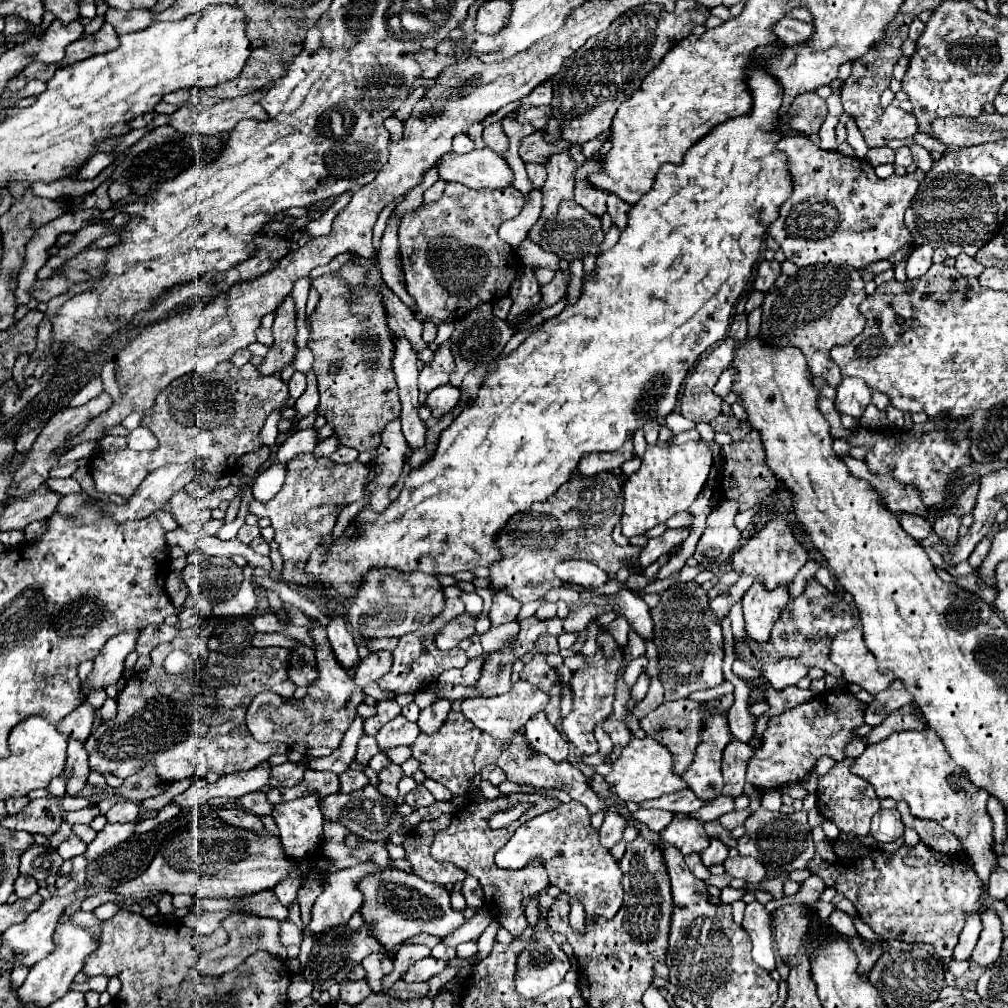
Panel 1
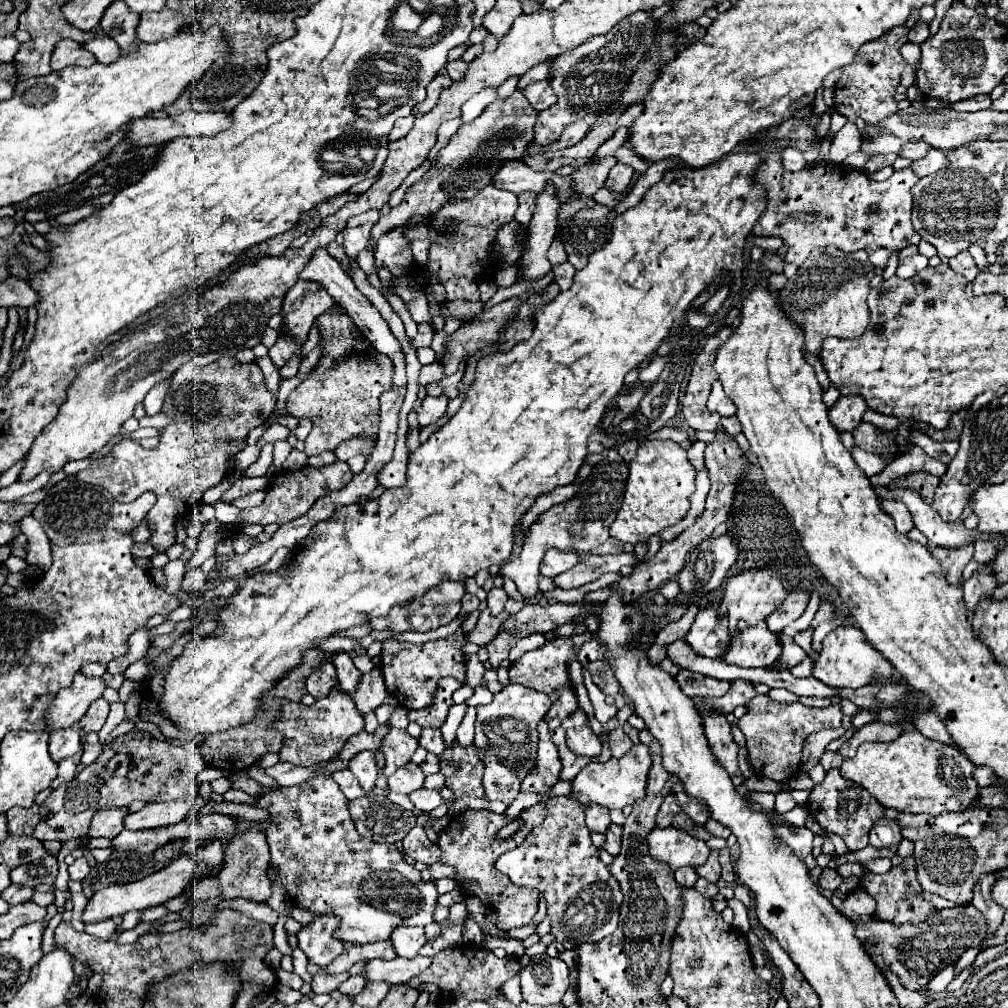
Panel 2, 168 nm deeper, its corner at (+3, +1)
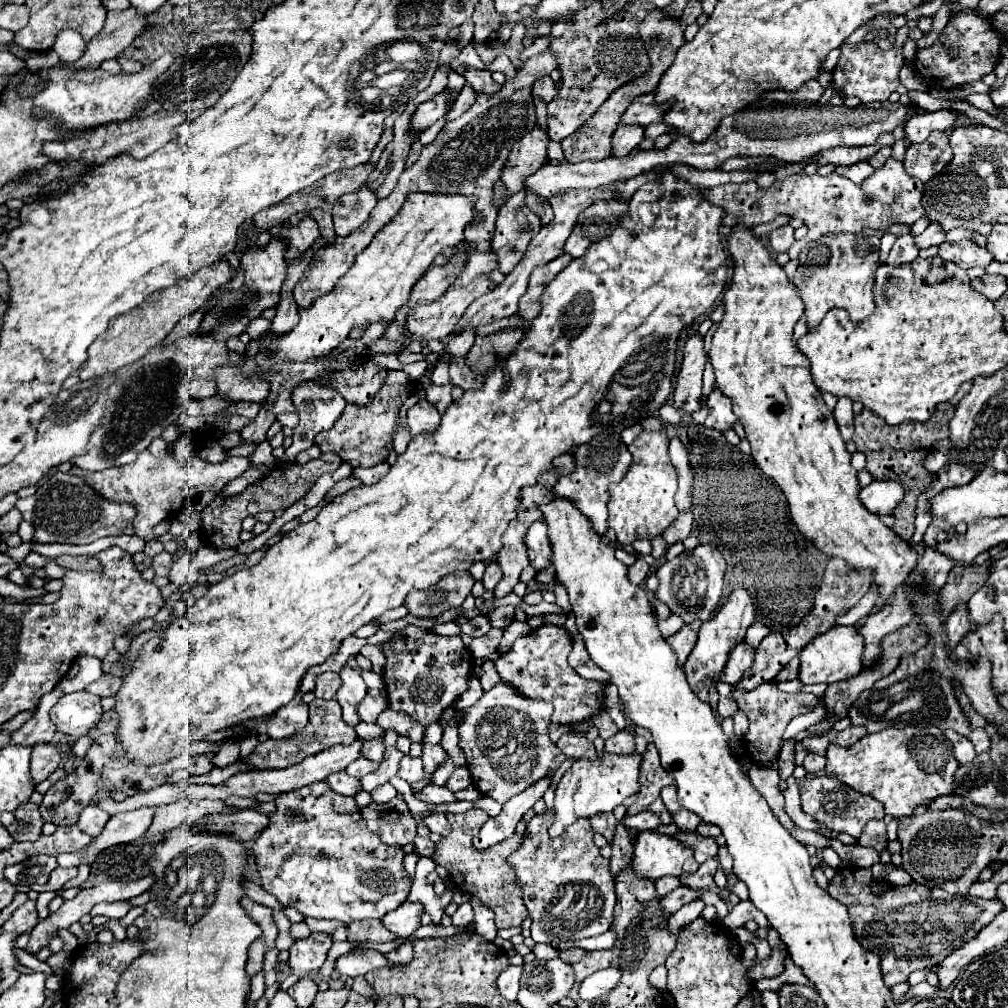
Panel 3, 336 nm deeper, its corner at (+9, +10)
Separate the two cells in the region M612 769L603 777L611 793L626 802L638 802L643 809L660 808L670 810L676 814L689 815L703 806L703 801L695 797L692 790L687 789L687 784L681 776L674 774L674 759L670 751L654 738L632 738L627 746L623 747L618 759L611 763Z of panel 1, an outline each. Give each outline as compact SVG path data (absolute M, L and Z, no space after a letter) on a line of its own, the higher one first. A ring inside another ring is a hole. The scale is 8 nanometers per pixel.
M633 737L630 743L623 747L618 759L615 759L611 765L612 769L603 777L603 781L611 793L622 799L624 803L630 801L641 803L687 788L682 777L673 772L674 759L672 759L670 751L660 742L654 741L654 738Z
M683 788L683 790L673 794L663 795L660 798L639 803L643 809L660 808L661 810L670 810L670 812L683 815L689 815L690 812L697 811L703 804L703 801L699 801L699 798L695 797L694 792L687 788Z

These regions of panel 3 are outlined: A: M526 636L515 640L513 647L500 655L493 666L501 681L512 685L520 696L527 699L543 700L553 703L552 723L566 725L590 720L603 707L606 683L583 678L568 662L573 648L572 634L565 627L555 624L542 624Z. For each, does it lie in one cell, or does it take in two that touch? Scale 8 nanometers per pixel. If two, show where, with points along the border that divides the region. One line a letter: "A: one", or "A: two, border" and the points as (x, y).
A: one

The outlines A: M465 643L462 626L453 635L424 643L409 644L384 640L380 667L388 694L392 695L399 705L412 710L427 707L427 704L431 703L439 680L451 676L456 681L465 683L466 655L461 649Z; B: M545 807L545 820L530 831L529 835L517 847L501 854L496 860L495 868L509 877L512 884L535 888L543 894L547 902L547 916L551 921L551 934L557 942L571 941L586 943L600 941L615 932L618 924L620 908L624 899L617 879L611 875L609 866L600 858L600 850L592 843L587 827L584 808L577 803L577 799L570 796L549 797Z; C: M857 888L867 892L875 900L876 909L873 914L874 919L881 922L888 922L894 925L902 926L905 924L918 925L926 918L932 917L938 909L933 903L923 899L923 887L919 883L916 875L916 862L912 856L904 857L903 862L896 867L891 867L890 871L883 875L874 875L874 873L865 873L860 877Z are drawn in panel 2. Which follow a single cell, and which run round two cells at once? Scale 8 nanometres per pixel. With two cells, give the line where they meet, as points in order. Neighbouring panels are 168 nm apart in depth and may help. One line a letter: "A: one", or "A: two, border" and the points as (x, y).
A: one
B: one
C: one

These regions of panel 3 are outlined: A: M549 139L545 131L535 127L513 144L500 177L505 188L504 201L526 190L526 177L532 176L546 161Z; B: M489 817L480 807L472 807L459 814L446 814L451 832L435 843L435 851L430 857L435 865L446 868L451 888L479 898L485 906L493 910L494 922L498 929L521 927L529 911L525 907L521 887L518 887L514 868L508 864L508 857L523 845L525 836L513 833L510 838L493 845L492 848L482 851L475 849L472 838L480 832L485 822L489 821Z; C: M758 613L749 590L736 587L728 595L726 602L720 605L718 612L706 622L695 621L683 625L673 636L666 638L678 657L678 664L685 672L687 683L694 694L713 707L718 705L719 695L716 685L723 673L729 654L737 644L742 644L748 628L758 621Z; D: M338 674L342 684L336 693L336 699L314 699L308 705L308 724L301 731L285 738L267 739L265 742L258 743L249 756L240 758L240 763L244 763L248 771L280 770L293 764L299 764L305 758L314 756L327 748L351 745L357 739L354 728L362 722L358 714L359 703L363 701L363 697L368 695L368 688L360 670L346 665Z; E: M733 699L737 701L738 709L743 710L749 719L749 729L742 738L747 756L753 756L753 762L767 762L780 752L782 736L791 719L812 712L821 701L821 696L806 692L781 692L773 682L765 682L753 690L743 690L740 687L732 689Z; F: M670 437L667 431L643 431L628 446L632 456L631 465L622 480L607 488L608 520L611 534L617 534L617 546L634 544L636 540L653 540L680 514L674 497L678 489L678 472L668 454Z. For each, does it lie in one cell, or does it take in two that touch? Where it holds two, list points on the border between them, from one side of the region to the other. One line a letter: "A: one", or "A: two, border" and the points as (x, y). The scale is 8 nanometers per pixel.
A: one
B: one
C: two, border (702, 623), (698, 627), (697, 639), (686, 657), (683, 667)
D: two, border (336, 699), (340, 705), (342, 719), (353, 729)
E: one
F: one

